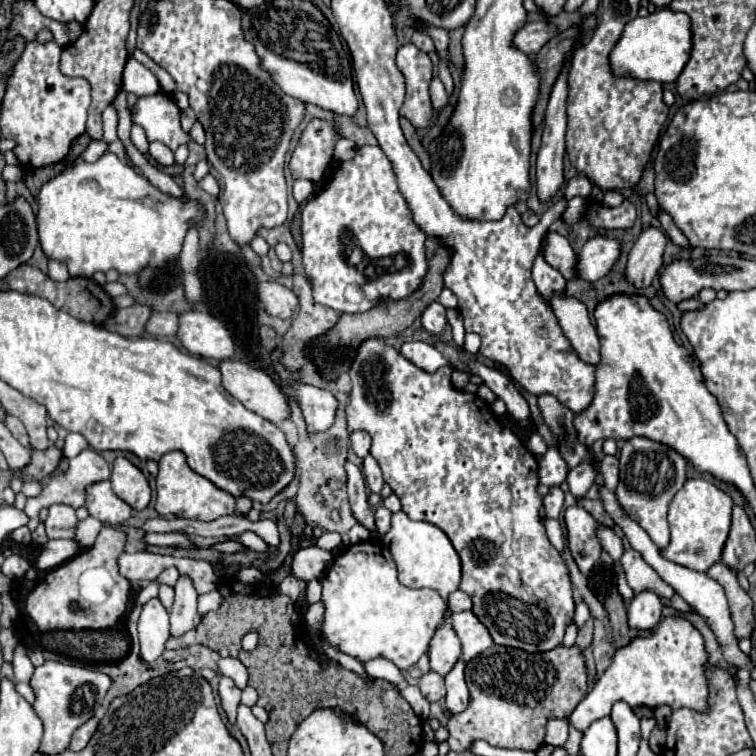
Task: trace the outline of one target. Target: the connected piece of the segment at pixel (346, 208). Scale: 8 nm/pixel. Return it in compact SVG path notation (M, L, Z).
M361 146L353 160L343 162L333 180L301 208L301 260L311 280L315 302L337 312L367 312L381 300L407 300L417 292L427 274L425 232L415 224L403 198L391 160L379 146Z

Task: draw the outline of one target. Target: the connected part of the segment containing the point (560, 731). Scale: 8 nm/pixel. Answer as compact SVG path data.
M551 720L547 724L547 736L545 736L545 744L551 744L551 746L563 746L567 740L567 720Z

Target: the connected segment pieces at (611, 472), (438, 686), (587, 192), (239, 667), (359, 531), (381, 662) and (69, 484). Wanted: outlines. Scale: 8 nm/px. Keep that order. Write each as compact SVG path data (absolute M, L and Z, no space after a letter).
M605 456L601 460L601 474L603 474L605 486L611 492L615 492L615 486L619 482L619 460L617 460L617 456Z
M427 672L421 682L419 682L419 688L421 688L421 694L429 700L429 702L437 702L445 696L445 680L443 676L435 674L435 672Z
M573 176L569 182L567 182L567 188L565 188L565 198L571 200L573 196L591 196L591 182L587 176Z
M221 658L221 660L219 660L219 672L221 672L223 676L233 678L239 688L245 688L245 686L247 686L249 674L247 674L247 668L243 666L241 660L237 660L237 658Z
M355 524L355 526L349 530L349 542L351 542L351 544L365 542L365 540L369 540L369 534L371 534L371 530L369 530L367 526L363 526L363 524Z
M383 656L373 658L373 660L367 660L367 662L363 662L363 666L365 666L365 672L371 678L381 678L381 680L387 680L387 682L391 682L395 686L403 680L401 670L391 660L387 660Z
M87 448L83 450L81 454L77 454L75 458L69 460L69 470L61 476L53 476L47 484L43 484L43 494L39 498L29 498L27 504L25 504L25 514L29 518L28 528L35 530L39 525L39 510L41 508L49 508L51 504L67 504L71 508L81 508L85 504L85 488L93 482L101 482L101 480L109 480L111 476L111 468L109 464L105 462L105 458L93 450L93 448Z

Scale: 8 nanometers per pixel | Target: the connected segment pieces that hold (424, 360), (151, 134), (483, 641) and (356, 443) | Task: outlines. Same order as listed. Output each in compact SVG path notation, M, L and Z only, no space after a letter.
M409 340L401 346L401 354L411 360L415 366L419 366L425 372L435 372L437 368L445 366L447 360L441 356L439 350L435 350L431 344Z
M167 94L139 98L135 108L131 108L131 114L133 122L147 132L149 142L163 142L175 152L181 144L189 144L191 140L179 122L181 110Z
M471 610L453 614L453 630L457 632L457 636L463 644L461 656L465 662L475 658L489 646L493 646L493 638L491 638L489 630L479 622L479 618Z
M357 430L351 434L351 446L353 446L357 456L365 458L369 454L369 448L371 448L371 436L363 430Z

